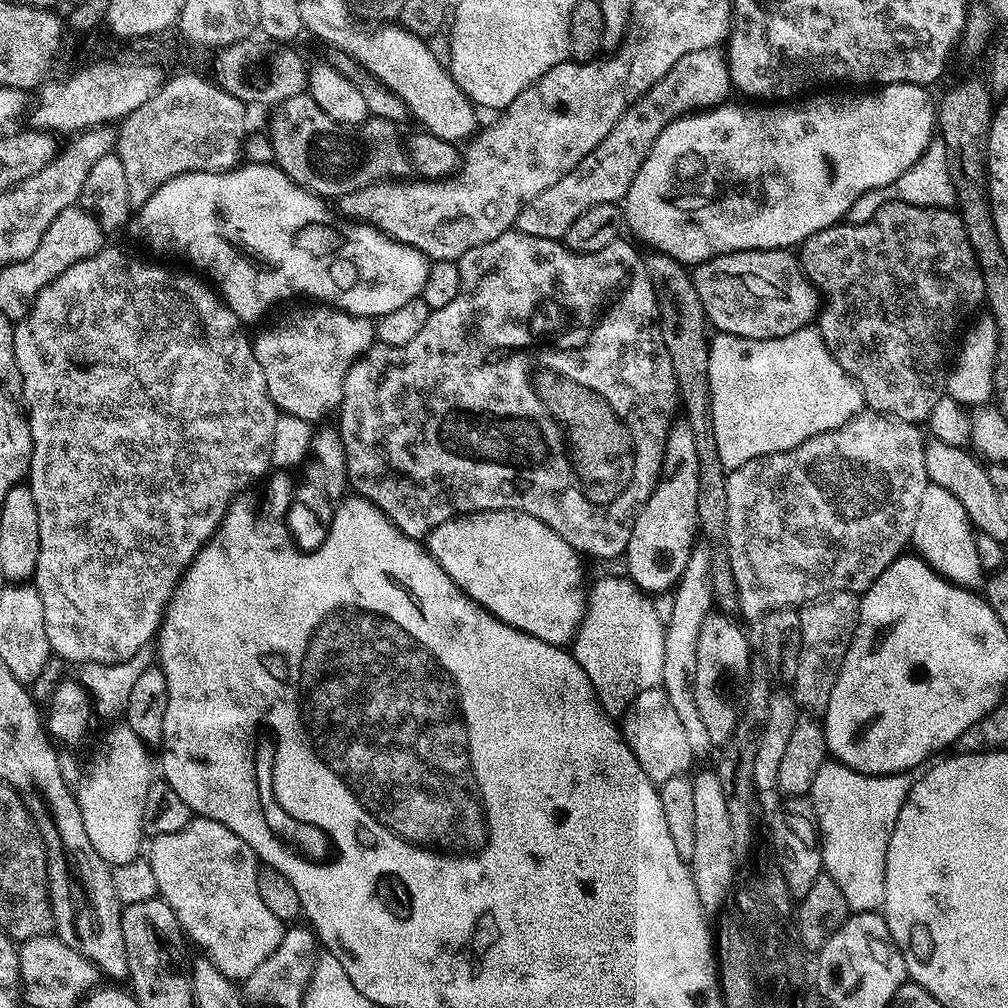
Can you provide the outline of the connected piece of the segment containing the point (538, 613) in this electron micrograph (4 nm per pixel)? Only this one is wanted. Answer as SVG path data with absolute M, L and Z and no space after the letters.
M509 508L467 512L464 516L455 516L442 522L442 526L429 532L426 547L461 592L465 592L487 612L494 613L498 619L551 644L567 645L576 635L586 607L586 583L584 584L584 568L580 565L581 553L576 552L574 546L570 546L570 542L562 538L562 534L550 530L546 522L534 518L534 514Z

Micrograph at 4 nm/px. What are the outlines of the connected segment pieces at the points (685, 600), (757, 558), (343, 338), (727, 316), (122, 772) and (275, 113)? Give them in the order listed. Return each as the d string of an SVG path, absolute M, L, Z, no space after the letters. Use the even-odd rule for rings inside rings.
M704 542L692 545L690 562L686 562L686 570L680 575L672 596L672 613L667 613L664 630L664 653L662 654L662 687L670 698L670 706L674 706L682 727L686 730L686 738L690 742L693 757L700 758L714 748L710 734L706 731L706 722L696 705L694 686L695 671L698 666L698 634L702 622L714 608L714 597L710 583L710 571L713 561L712 554ZM676 592L676 593L675 593Z
M861 410L855 416L851 416L842 426L829 432L822 432L817 436L811 436L796 448L789 449L788 452L772 452L768 456L759 456L728 472L726 482L728 552L726 552L726 558L734 574L740 614L743 613L746 619L756 622L765 612L771 612L774 608L796 608L830 592L862 594L882 574L882 570L889 568L899 556L905 555L906 549L912 542L914 518L918 518L918 506L922 502L922 494L930 482L926 474L926 458L924 457L926 436L923 436L916 428L919 427L913 421L891 416L887 412Z
M331 306L308 307L312 308L302 309L285 324L276 324L266 329L260 337L255 337L252 349L258 358L258 366L262 366L262 374L266 374L268 393L277 409L316 422L327 408L335 409L339 405L350 366L374 343L374 324L369 317L351 316L349 312L341 312Z
M755 248L749 252L731 252L725 256L715 256L695 265L691 269L694 290L702 298L704 314L716 332L734 334L742 338L769 340L794 334L809 327L817 319L822 307L822 296L805 274L795 251L787 248Z
M120 722L117 728L112 728L100 741L96 744L96 749L92 752L92 757L88 760L88 768L83 769L83 776L80 783L74 788L76 793L76 801L78 802L78 810L82 810L82 826L86 826L86 835L90 838L90 846L94 846L94 850L98 850L98 858L102 858L108 863L109 866L115 866L122 862L134 862L141 859L142 856L142 844L140 848L140 840L145 839L144 827L142 826L142 809L146 803L146 794L150 791L154 779L154 760L148 757L150 752L149 745L142 742L142 738L138 738L138 734L134 734L134 730L130 730L130 726L127 722Z
M307 94L286 98L281 104L275 105L271 112L272 121L266 125L266 131L270 142L276 145L276 160L284 162L282 160L288 156L288 164L286 163L288 177L309 193L322 198L323 196L344 198L348 193L356 192L368 184L376 184L379 180L388 177L404 178L409 175L410 161L406 146L402 136L400 140L399 134L396 133L397 125L391 120L369 118L362 125L364 136L356 137L351 127L334 122L334 118L330 118L330 114L325 114L322 106L318 106L318 102L314 102L314 98Z

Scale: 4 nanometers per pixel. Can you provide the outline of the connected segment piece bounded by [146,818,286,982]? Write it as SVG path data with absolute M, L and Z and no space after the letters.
M193 818L182 830L174 834L162 834L151 837L146 848L146 858L150 866L154 866L154 878L158 881L159 899L165 900L174 910L185 937L201 948L203 955L222 974L226 974L234 982L243 982L278 950L278 942L282 942L286 931L285 921L279 920L262 902L262 894L258 894L258 861L254 850L246 846L242 838L234 830L222 826L213 820Z

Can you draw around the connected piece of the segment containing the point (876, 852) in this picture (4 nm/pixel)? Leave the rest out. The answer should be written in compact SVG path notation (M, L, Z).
M825 759L824 764L814 776L812 789L810 791L810 799L812 801L812 809L816 815L816 826L820 837L820 856L824 859L823 871L830 878L834 878L834 882L838 882L838 886L842 890L842 898L846 898L846 906L849 913L857 912L875 912L883 905L884 902L884 867L886 866L886 846L890 842L890 834L894 830L894 822L898 822L898 810L902 810L902 806L908 801L908 792L912 789L913 777L908 774L897 774L894 776L871 776L870 774L862 774L856 772L852 768L847 768L844 764L837 764L835 760Z

